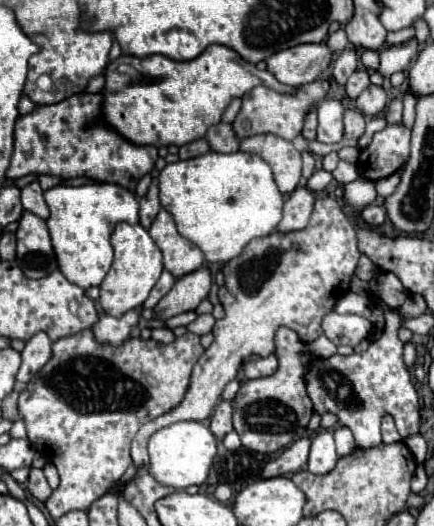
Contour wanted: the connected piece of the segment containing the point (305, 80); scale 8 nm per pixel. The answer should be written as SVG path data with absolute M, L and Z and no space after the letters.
M324 42L298 44L270 56L266 60L266 66L278 82L290 86L304 86L322 76L322 72L330 66L332 56L332 50Z

